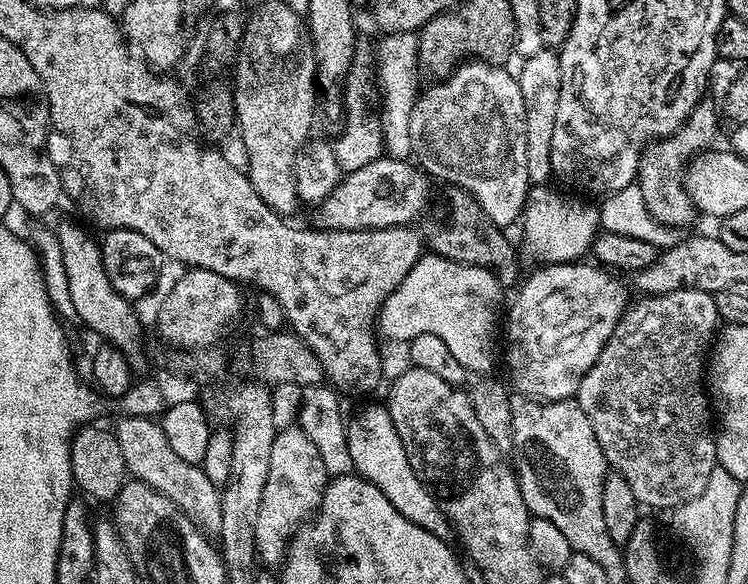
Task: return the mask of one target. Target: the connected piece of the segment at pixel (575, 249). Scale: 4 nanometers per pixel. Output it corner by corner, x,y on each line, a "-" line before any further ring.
536,186
529,191
528,202
524,205
522,213
522,225
524,224
524,248
528,251
528,256
532,260
537,260
540,266
552,264
570,264
579,261
589,255
592,241
596,239
601,231
600,209
595,203
587,204
587,199
577,198
567,191
555,192
549,186

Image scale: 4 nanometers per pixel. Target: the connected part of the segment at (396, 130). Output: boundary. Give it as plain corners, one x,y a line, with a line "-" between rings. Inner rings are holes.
400,32
383,35
376,44
375,71
376,84
384,102
380,112
383,120
385,151
396,160
411,157
412,139
409,136
409,118
420,90
418,86
420,42
417,33

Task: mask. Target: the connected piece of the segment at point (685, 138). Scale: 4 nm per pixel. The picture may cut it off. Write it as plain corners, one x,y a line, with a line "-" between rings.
710,98
700,100
687,123
676,134
652,141
644,148
639,158
636,183
642,190
646,208
654,215
655,220
663,225
686,228
686,225
696,218
693,200
685,189
684,175
695,156
715,145
713,142
718,134
718,114
715,107
717,108
715,101

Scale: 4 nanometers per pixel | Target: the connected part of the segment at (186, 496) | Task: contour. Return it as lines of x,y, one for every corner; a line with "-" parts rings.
125,415
119,419
114,425
114,431
118,446
122,446
122,458
128,467
128,476
133,480
141,480
146,486
158,490
158,494
170,498
201,532
219,533
222,526
222,492
217,484
206,478
203,467
182,462
182,458
174,454
162,426
155,419

